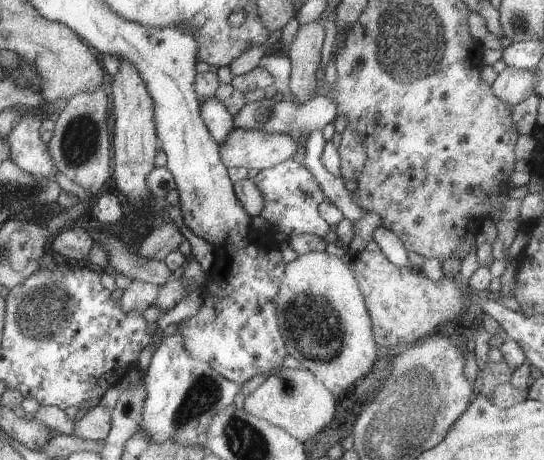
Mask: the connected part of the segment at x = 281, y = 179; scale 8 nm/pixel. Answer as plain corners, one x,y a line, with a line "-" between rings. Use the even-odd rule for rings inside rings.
287,159
274,167
260,170
253,180
264,196
264,207
260,215
277,231
289,238
299,234
315,234
323,239
331,232
329,224
321,218
318,209
326,196
313,173
300,160

